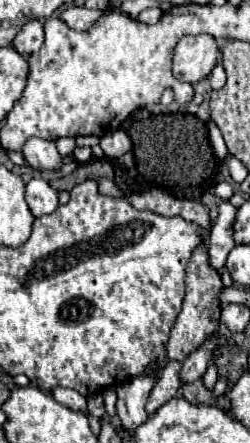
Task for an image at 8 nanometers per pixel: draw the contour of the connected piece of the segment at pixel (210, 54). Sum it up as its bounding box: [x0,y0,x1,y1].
[173,36,221,84]

